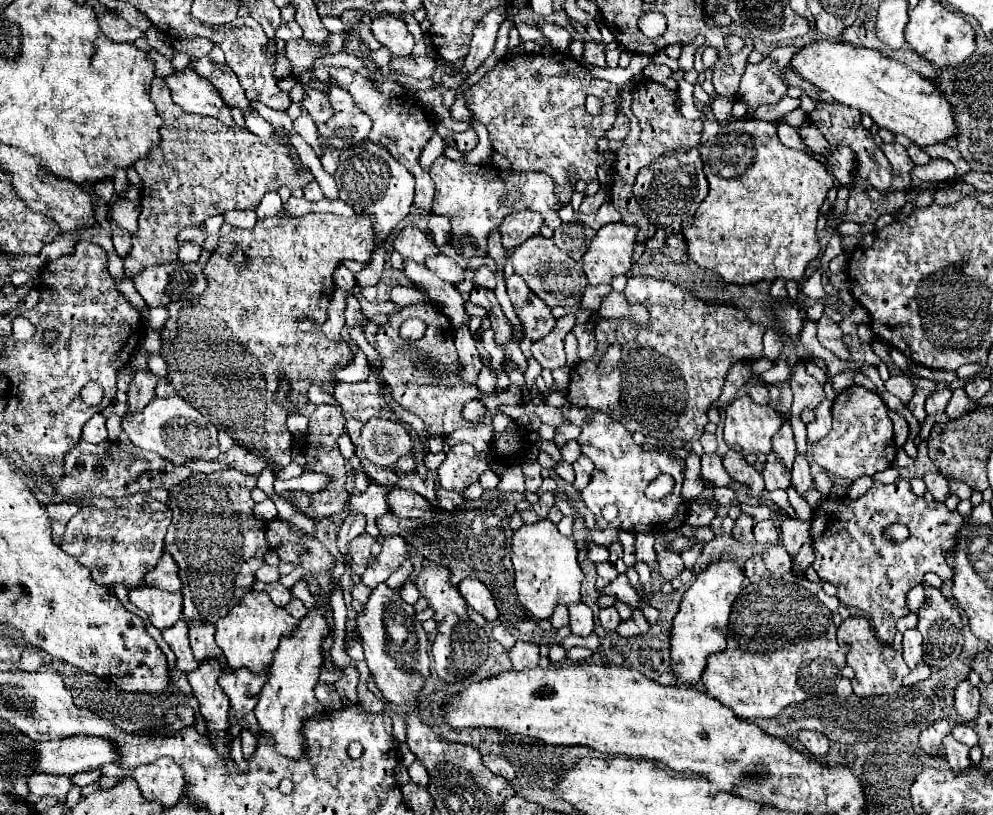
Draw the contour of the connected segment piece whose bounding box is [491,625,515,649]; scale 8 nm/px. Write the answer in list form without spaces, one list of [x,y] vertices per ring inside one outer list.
[[[495,625],[491,631],[493,631],[493,637],[495,637],[495,639],[505,647],[505,649],[511,649],[511,647],[515,645],[515,637],[513,637],[511,633],[503,631],[499,625]]]

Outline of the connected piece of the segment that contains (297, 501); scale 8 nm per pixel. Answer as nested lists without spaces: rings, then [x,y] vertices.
[[[295,491],[295,493],[291,495],[291,503],[297,505],[297,511],[299,511],[299,513],[305,513],[305,509],[307,509],[309,503],[311,503],[311,495],[305,493],[305,491]]]

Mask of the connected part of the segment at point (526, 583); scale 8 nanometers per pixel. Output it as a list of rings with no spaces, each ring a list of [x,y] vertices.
[[[543,519],[535,525],[523,525],[519,531],[515,531],[511,555],[519,601],[535,619],[551,619],[553,609],[559,603],[569,605],[581,601],[579,589],[583,571],[577,563],[575,539],[561,535],[557,531],[557,525],[553,525],[549,519]]]

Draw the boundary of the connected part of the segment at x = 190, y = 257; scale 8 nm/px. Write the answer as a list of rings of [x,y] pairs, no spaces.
[[[185,243],[179,247],[179,259],[183,259],[185,263],[195,263],[201,255],[201,247],[195,243]]]

